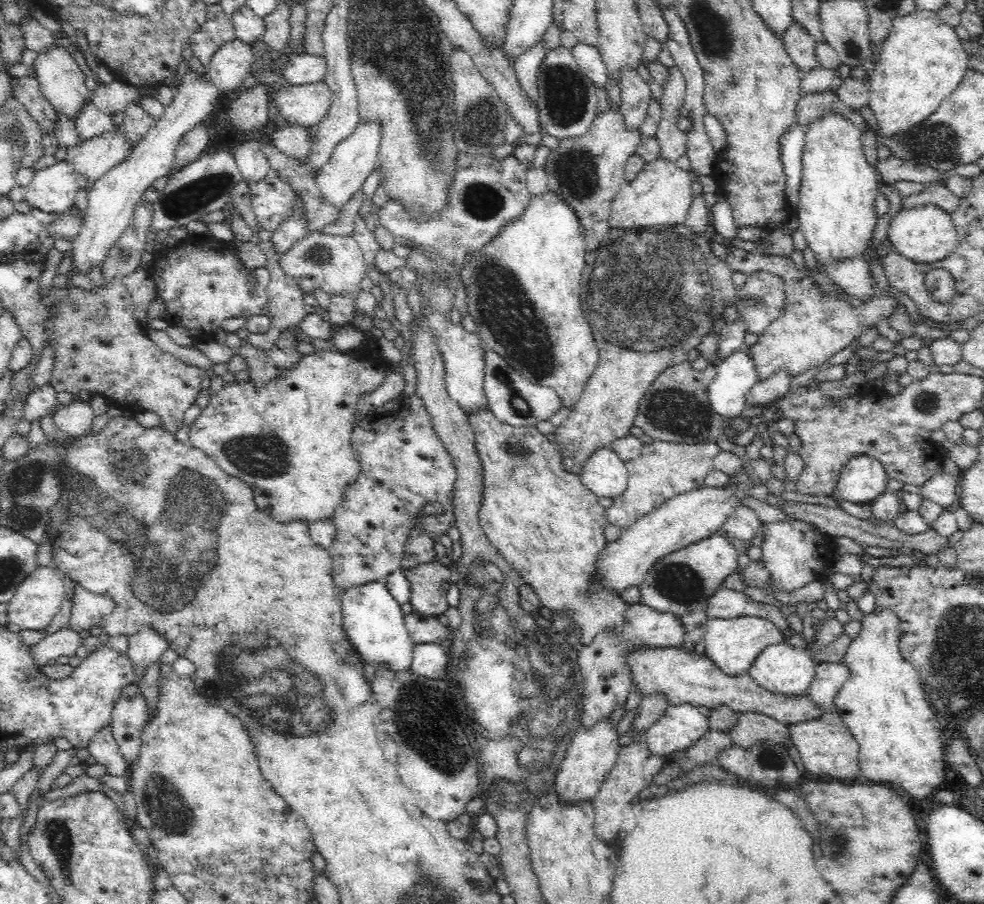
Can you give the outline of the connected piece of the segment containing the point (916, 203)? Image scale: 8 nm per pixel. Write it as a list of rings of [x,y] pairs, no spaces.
[[[934,182],[926,184],[923,192],[907,197],[901,202],[901,206],[904,209],[914,209],[925,205],[936,205],[948,215],[952,215],[958,209],[959,199],[945,184]]]

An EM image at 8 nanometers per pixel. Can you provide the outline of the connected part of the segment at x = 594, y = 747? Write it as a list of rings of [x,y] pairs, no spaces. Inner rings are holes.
[[[610,720],[598,722],[592,728],[580,726],[571,738],[571,743],[567,746],[566,758],[564,758],[558,774],[556,774],[553,784],[554,791],[557,792],[558,803],[578,804],[582,801],[594,800],[602,786],[603,780],[610,773],[612,766],[618,759],[618,736],[616,730],[612,728]]]

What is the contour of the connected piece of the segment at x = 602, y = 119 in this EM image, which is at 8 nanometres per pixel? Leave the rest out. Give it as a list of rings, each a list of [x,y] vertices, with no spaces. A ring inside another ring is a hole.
[[[608,110],[598,115],[582,138],[566,137],[566,140],[562,140],[543,166],[547,173],[548,189],[554,191],[582,223],[587,253],[597,249],[605,234],[611,230],[611,203],[626,183],[625,164],[635,155],[641,135],[626,128],[620,114]]]

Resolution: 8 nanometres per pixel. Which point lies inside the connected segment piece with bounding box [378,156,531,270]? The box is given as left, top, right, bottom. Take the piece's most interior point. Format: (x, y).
(482, 201)

